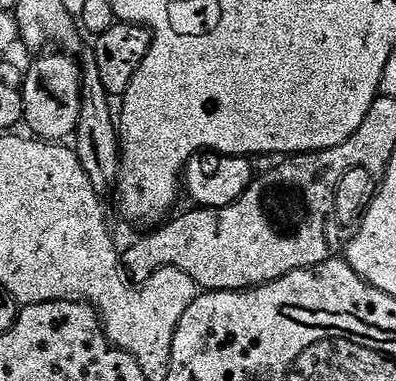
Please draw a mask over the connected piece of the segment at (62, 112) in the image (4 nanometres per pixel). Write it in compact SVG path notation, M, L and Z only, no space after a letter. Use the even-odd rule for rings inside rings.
M44 53L28 67L22 94L24 96L24 123L31 134L41 141L64 141L75 136L79 123L82 86L82 67L68 53Z

